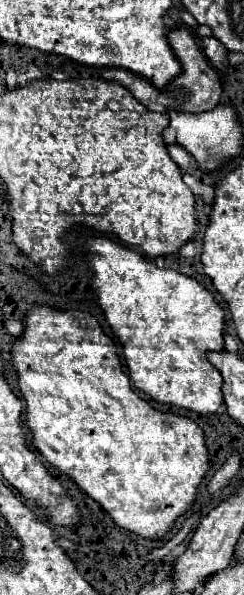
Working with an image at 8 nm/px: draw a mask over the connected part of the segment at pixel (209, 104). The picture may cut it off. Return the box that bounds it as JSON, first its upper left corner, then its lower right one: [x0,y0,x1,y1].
[100,29,221,113]

